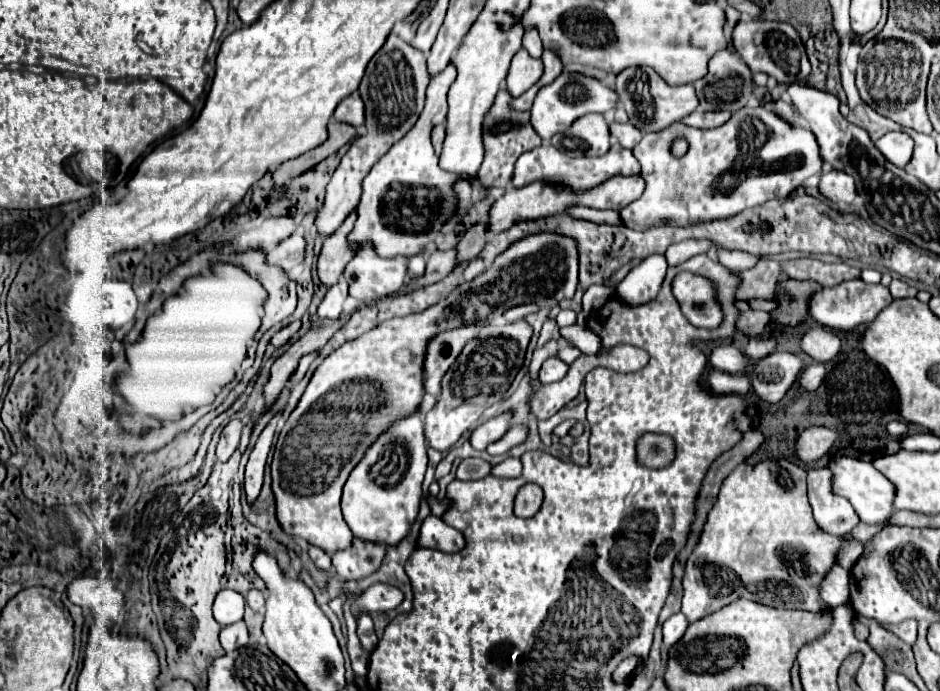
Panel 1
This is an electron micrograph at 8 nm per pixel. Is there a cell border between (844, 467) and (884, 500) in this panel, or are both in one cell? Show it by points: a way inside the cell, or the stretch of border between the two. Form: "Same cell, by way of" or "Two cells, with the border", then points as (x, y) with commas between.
Same cell, by way of (857, 487)

